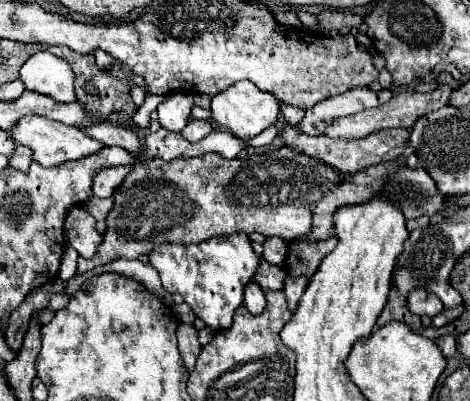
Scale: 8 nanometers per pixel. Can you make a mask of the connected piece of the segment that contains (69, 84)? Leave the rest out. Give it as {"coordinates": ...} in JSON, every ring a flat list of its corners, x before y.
{"coordinates":[[36,51,22,65,20,81,26,91,48,95,58,103,70,103,76,99,74,73,70,71,70,65,48,51]]}

